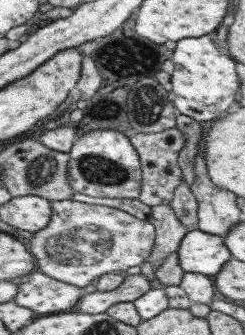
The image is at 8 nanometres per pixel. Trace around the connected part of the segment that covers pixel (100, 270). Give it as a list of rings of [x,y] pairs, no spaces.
[[[72,199],[62,200],[62,201],[52,201],[50,202],[50,207],[52,211],[52,216],[48,225],[44,227],[44,229],[40,229],[40,231],[35,231],[32,233],[32,237],[27,239],[27,247],[30,250],[30,254],[35,259],[35,265],[38,268],[38,271],[42,272],[44,275],[48,277],[64,282],[69,283],[70,285],[80,287],[86,289],[86,285],[90,283],[92,279],[96,279],[100,277],[100,275],[104,275],[105,273],[110,273],[113,271],[126,271],[128,267],[134,267],[134,265],[140,265],[140,263],[146,261],[146,258],[150,255],[152,251],[152,246],[154,245],[154,226],[149,217],[145,220],[140,221],[140,219],[136,219],[136,217],[132,217],[128,213],[124,213],[124,211],[118,211],[118,209],[103,206],[103,205],[95,205],[95,204],[87,204],[83,202],[74,201]]]

